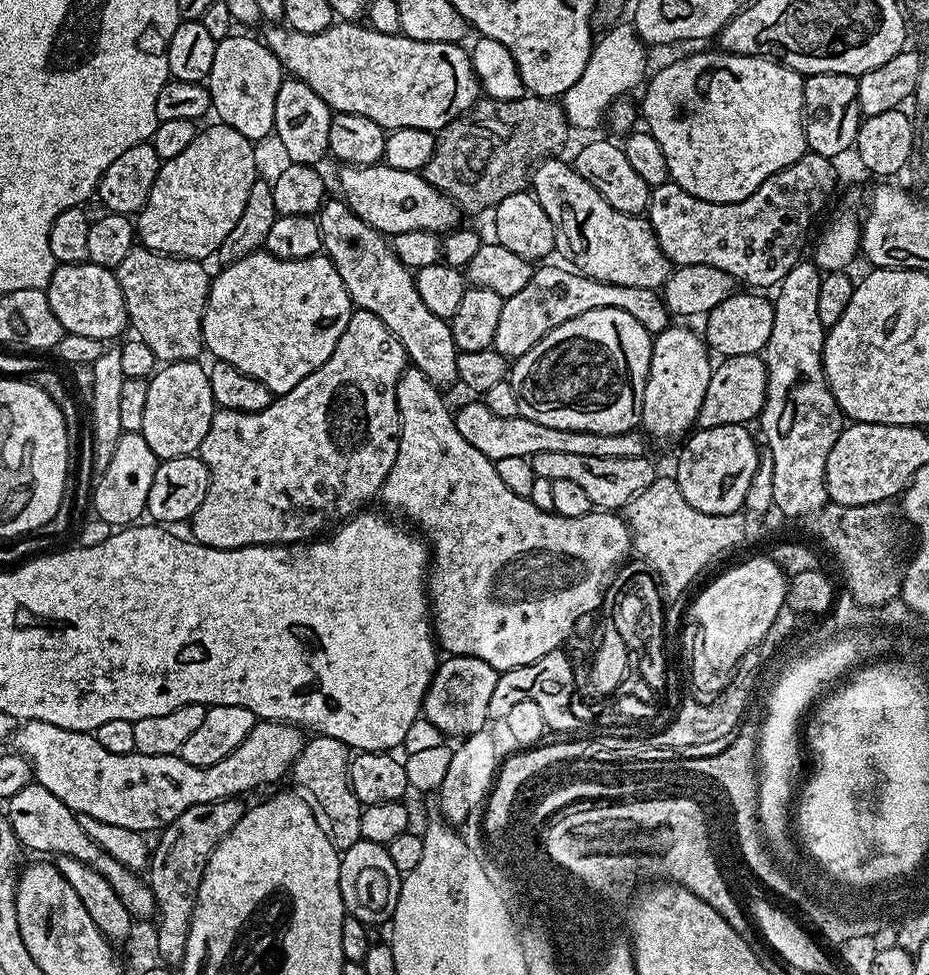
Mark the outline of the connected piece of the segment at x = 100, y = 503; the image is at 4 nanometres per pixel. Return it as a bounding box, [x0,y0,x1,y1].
[90,432,157,526]

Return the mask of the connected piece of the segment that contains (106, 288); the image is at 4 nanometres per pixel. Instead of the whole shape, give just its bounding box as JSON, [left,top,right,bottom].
[46,262,129,342]

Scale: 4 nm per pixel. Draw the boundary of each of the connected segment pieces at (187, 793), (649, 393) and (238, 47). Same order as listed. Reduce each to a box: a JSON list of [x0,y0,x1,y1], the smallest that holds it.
[[11,720,306,834],[640,326,714,441],[206,34,286,141]]

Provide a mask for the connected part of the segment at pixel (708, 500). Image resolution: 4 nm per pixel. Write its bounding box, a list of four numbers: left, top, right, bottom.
[674,424,762,515]

